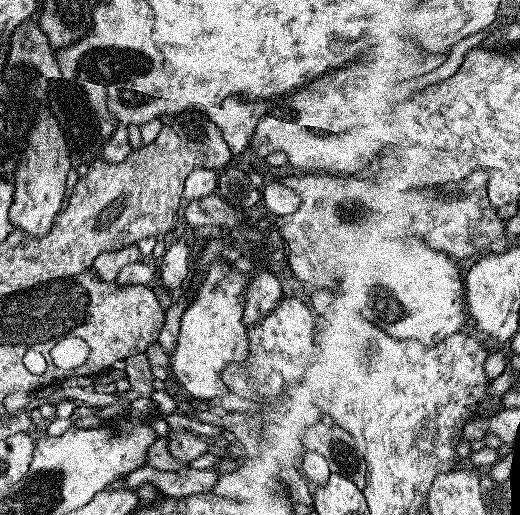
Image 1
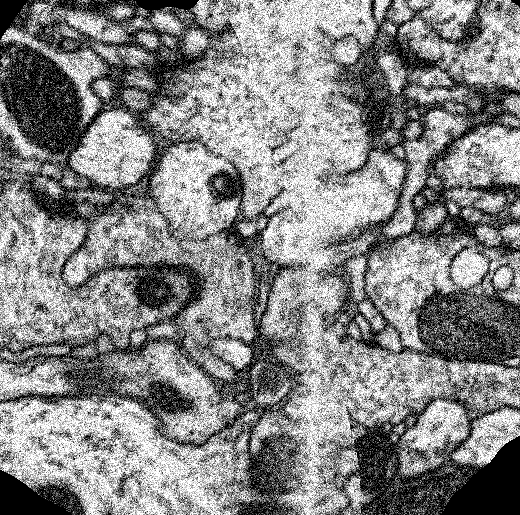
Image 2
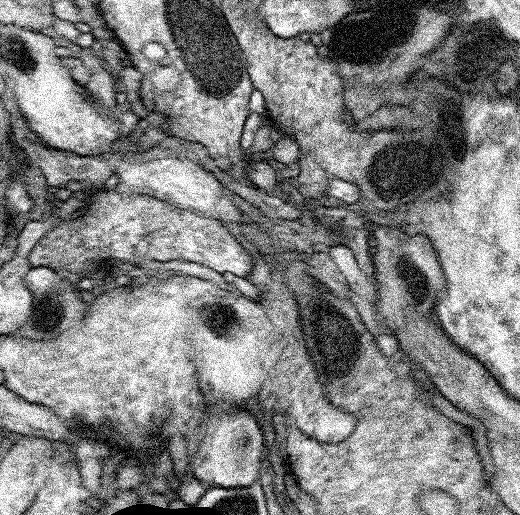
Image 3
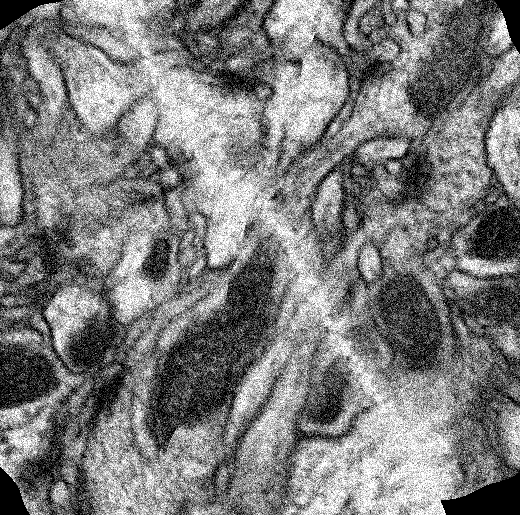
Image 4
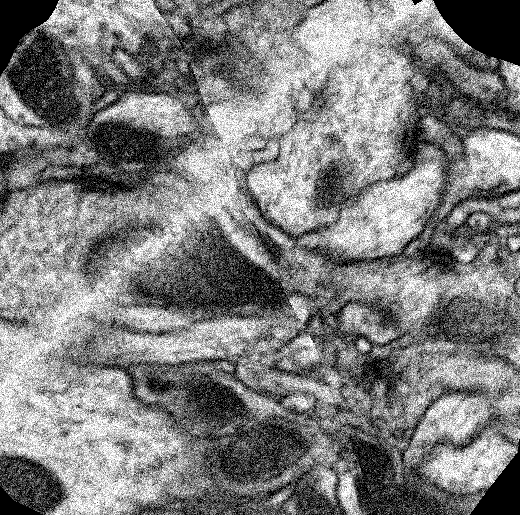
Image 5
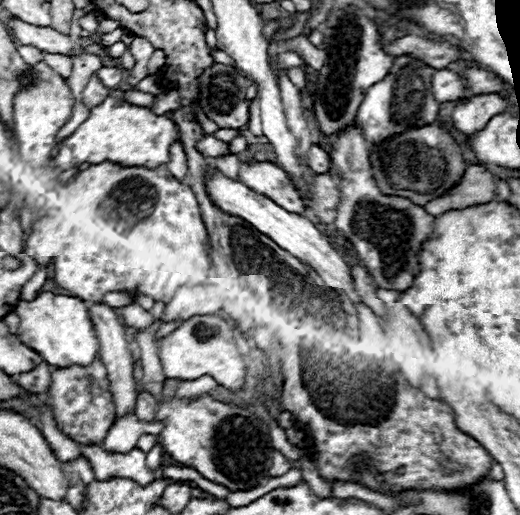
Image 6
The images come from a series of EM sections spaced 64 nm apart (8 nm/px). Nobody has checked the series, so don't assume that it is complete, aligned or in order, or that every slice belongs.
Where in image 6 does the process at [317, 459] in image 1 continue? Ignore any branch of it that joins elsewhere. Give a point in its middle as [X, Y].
[115, 351]

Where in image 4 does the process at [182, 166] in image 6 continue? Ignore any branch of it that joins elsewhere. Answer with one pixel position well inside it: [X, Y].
[283, 165]

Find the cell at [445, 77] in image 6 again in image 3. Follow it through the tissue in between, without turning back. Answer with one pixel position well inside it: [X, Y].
[509, 72]

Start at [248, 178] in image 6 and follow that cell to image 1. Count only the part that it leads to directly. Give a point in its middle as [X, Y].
[174, 270]

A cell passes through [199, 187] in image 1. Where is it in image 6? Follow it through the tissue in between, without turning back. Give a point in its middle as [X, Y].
[319, 160]

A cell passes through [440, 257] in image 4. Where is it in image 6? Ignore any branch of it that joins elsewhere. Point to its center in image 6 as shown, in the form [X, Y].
[388, 234]

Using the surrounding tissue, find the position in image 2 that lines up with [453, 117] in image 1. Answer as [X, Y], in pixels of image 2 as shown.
[47, 305]

